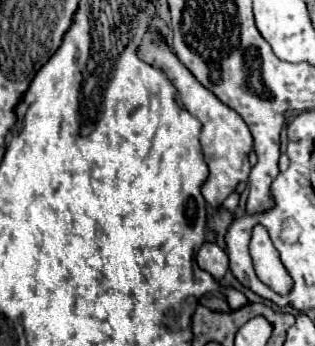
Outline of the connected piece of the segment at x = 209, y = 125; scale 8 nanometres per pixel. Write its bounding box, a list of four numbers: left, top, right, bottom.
[137,27,253,209]

